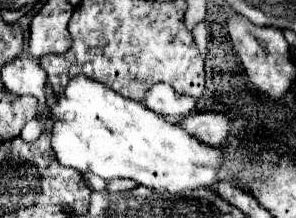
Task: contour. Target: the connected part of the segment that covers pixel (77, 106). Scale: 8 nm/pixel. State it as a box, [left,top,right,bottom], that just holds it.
[50,75,222,193]

